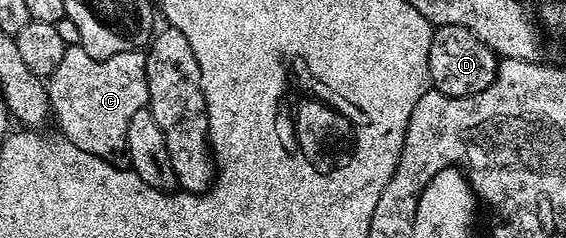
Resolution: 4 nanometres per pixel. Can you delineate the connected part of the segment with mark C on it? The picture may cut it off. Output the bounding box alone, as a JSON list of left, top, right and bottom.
[46,45,148,162]

